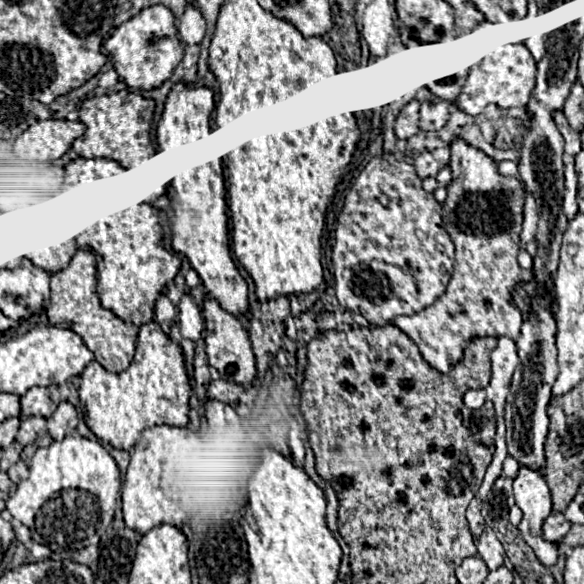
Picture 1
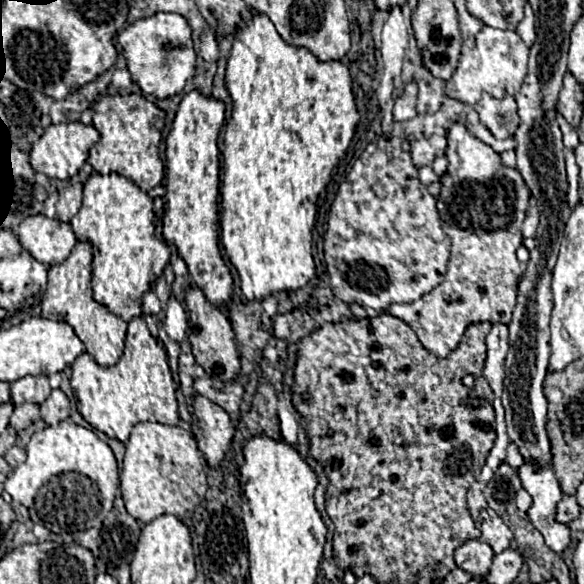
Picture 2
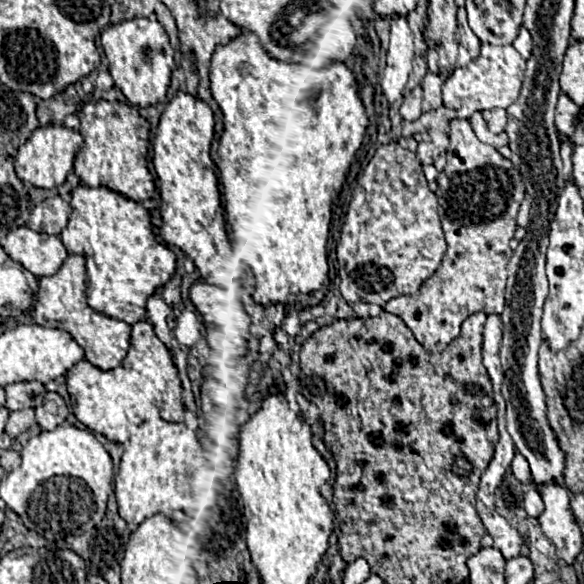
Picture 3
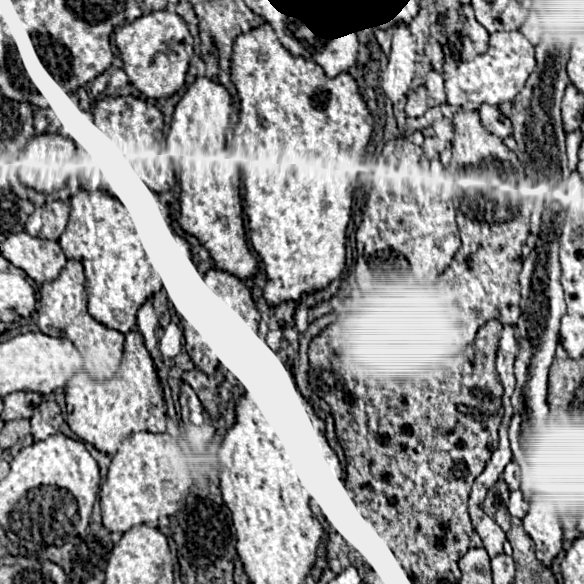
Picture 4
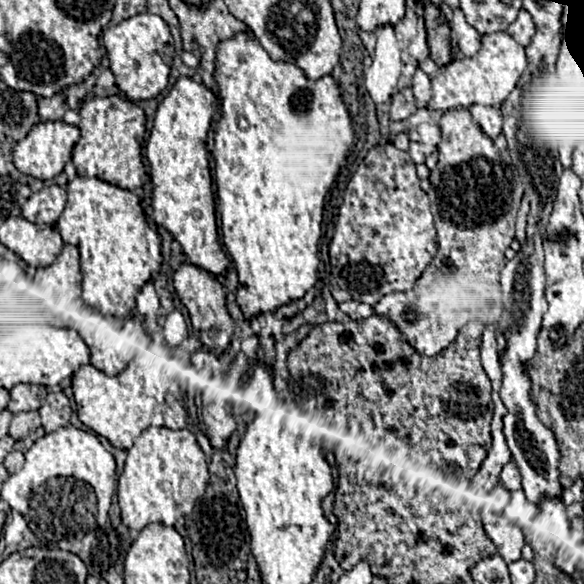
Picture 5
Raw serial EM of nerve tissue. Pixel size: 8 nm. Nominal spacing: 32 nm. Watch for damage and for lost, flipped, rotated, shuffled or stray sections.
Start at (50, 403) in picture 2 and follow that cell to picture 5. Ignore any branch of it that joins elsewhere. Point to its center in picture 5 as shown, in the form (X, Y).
(55, 414)

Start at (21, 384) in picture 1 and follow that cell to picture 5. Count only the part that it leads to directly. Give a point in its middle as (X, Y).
(35, 353)

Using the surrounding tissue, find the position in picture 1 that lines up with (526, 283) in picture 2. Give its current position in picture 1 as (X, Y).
(530, 294)

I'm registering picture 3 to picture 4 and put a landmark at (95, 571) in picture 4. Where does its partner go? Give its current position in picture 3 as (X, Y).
(112, 562)

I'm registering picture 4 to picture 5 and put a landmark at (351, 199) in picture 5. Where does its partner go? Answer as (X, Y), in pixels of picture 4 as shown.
(379, 186)

